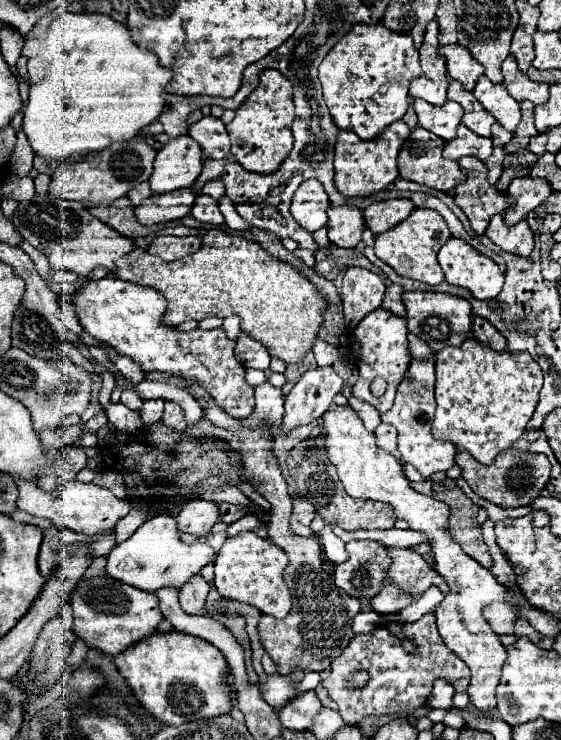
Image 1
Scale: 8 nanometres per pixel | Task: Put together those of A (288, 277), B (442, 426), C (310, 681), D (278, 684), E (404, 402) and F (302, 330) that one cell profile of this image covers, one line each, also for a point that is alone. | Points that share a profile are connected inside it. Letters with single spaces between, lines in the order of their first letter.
A F
B
C D
E

